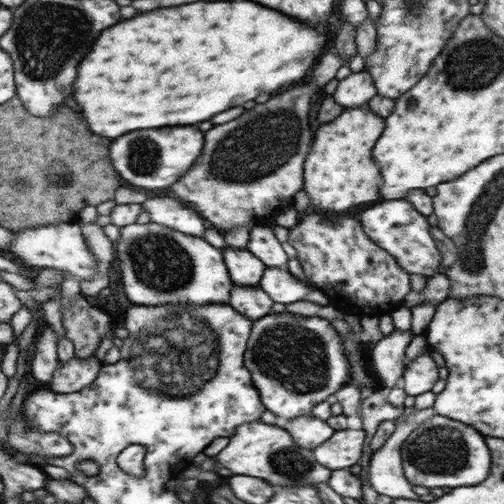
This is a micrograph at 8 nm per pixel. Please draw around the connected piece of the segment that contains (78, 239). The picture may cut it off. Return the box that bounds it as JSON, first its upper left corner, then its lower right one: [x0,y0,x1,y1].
[9,220,99,284]

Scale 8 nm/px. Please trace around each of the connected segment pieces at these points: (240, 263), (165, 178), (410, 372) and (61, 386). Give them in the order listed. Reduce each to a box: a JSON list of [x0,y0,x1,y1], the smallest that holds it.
[[223,245,268,286],[110,126,205,192],[401,351,437,396],[48,356,102,394]]

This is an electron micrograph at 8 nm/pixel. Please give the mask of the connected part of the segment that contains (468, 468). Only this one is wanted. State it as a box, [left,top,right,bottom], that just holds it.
[400,414,491,488]

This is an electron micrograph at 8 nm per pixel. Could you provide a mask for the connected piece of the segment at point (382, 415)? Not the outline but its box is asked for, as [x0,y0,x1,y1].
[358,391,403,444]

